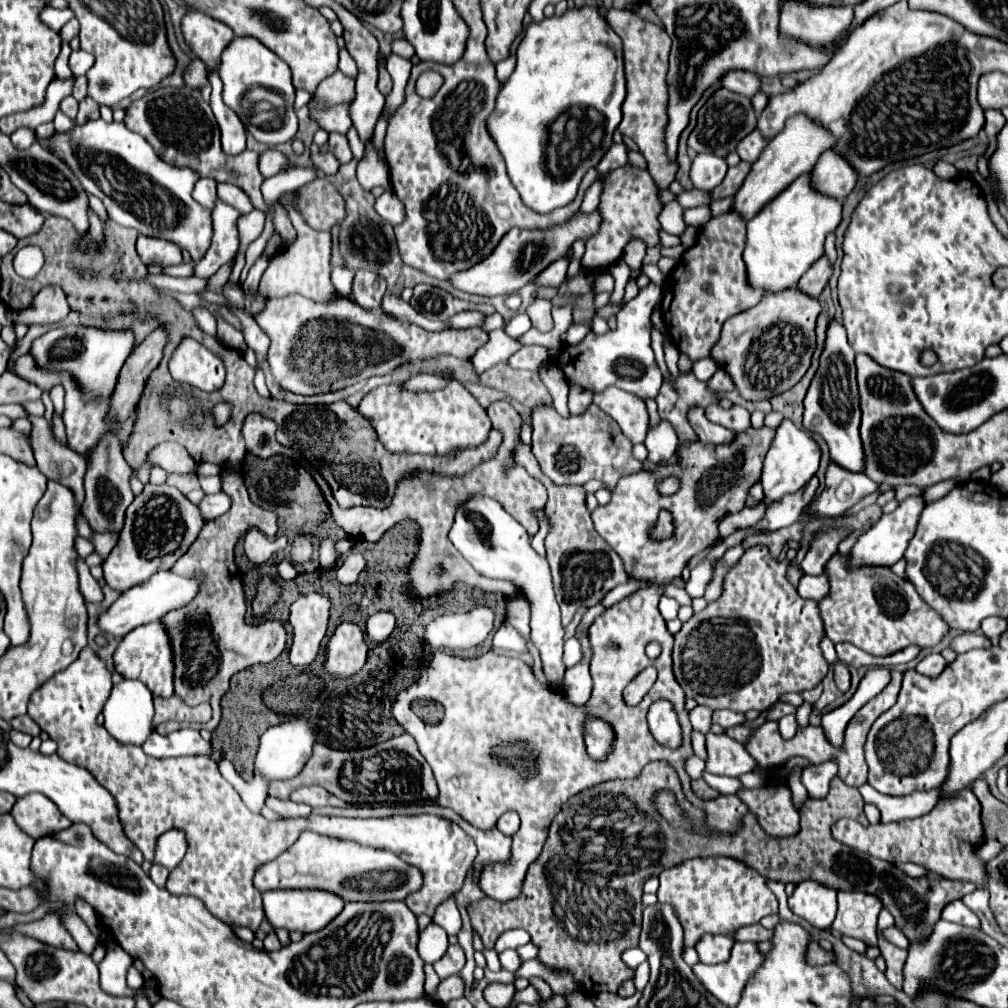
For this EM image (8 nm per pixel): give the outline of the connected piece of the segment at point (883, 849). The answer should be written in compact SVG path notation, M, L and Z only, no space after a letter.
M970 788L952 800L942 800L932 812L912 820L862 826L856 820L840 818L832 824L832 838L886 862L914 862L946 878L976 882L976 888L986 888L986 864L978 858L978 848L984 844L980 802Z

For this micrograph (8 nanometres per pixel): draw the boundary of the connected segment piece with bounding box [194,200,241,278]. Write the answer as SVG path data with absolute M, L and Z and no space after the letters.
M216 200L216 208L212 212L212 244L206 252L206 256L196 264L194 274L208 278L216 274L216 270L224 264L228 264L235 256L239 249L239 234L236 230L236 220L241 213L228 206L225 202Z

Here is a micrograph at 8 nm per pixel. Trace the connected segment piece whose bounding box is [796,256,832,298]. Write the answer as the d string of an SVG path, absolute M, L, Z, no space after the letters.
M822 256L822 258L820 258L818 262L814 262L814 264L808 268L808 272L798 280L796 288L798 288L800 292L808 294L810 298L818 298L820 292L822 292L822 288L824 288L826 282L830 280L830 276L832 276L832 268L830 268L828 260Z

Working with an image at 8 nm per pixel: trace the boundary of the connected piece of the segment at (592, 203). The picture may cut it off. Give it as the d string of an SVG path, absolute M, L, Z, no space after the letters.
M594 184L588 192L586 192L586 196L584 196L584 202L582 202L582 212L584 214L592 214L596 208L598 208L598 202L600 202L600 184Z

